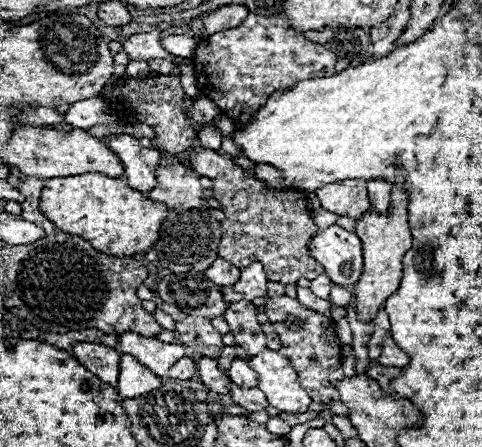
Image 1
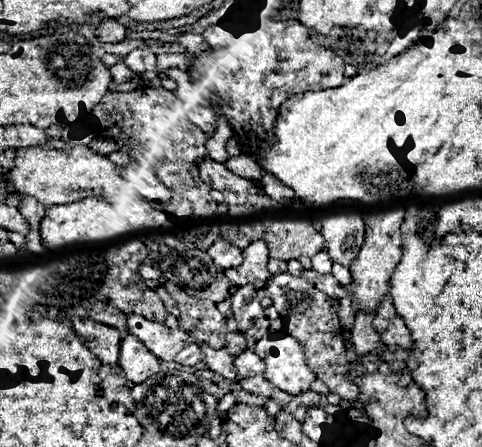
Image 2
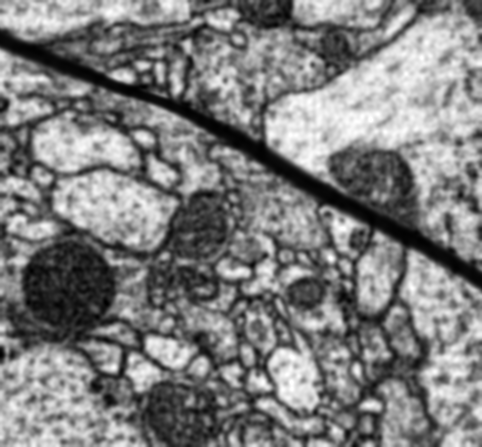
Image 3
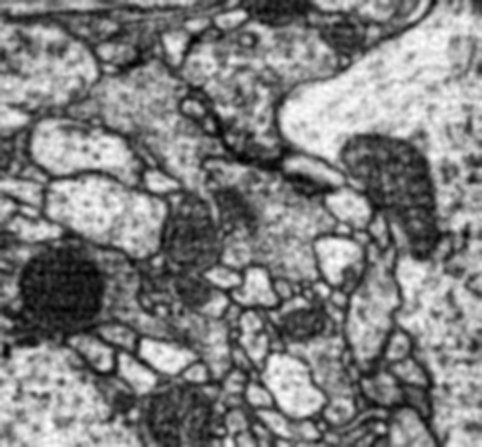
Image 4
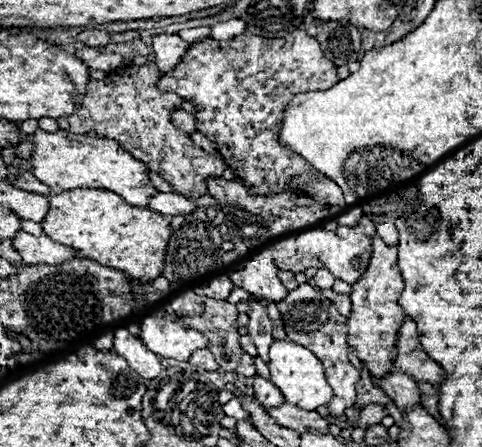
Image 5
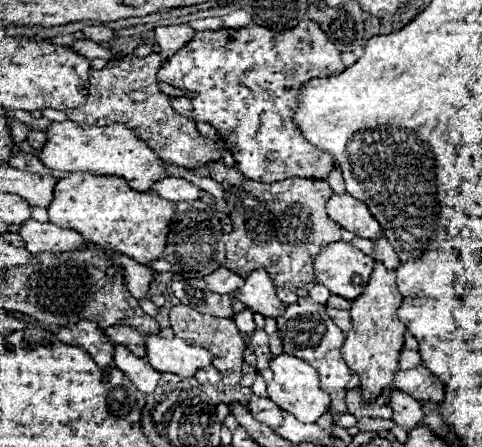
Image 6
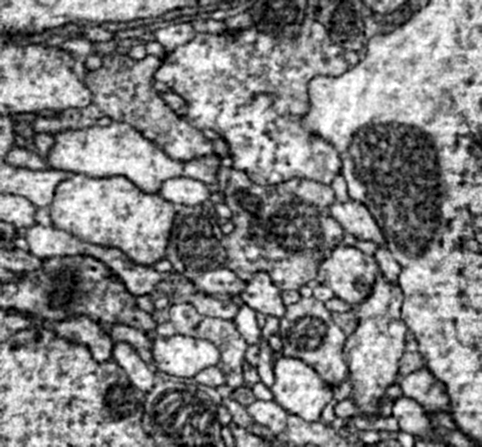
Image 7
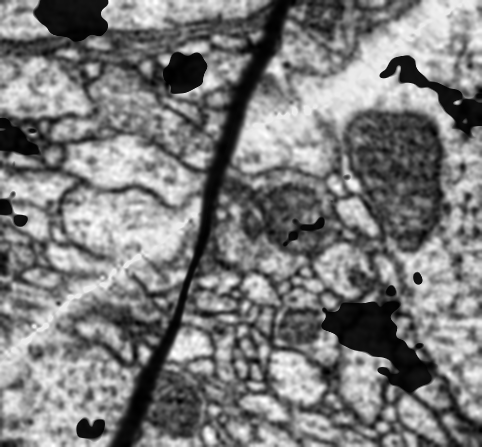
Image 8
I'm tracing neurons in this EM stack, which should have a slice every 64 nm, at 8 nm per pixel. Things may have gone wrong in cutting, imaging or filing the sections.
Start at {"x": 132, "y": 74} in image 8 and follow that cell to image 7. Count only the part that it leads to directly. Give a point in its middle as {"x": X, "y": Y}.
{"x": 122, "y": 89}

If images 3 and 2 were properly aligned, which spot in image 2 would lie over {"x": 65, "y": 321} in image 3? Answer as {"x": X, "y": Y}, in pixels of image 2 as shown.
{"x": 58, "y": 293}

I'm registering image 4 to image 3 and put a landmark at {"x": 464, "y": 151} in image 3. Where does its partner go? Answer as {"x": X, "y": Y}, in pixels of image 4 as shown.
{"x": 472, "y": 147}

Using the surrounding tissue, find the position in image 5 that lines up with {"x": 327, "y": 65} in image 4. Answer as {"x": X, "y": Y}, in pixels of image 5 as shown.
{"x": 323, "y": 77}

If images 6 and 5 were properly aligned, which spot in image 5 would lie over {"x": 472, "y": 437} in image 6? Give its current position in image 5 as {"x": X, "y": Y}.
{"x": 477, "y": 427}

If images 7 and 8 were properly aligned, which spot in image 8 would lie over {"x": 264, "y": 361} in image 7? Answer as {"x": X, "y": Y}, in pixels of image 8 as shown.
{"x": 255, "y": 351}

